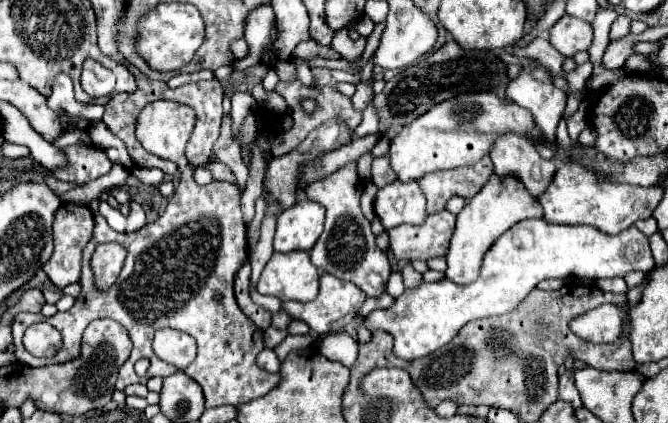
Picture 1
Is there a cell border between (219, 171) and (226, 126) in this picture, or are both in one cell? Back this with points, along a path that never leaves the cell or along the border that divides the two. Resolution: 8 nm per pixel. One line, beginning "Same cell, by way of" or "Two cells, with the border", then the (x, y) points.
Two cells, with the border (217, 162), (222, 162), (223, 164), (226, 164), (227, 166), (230, 166), (230, 168), (232, 168), (232, 171), (234, 172), (238, 180), (237, 185)

